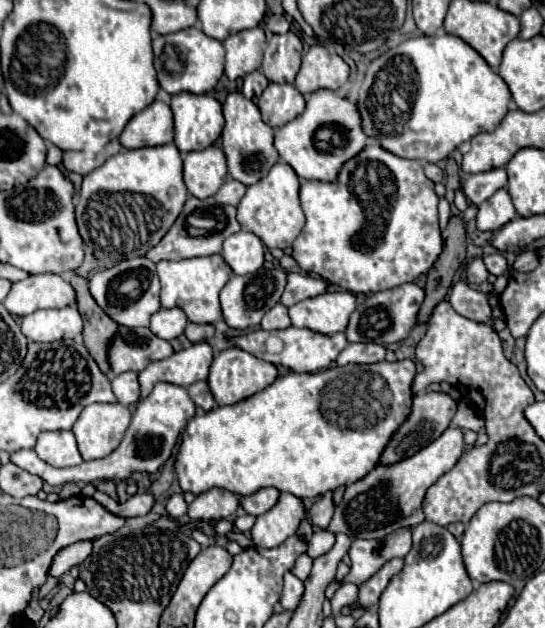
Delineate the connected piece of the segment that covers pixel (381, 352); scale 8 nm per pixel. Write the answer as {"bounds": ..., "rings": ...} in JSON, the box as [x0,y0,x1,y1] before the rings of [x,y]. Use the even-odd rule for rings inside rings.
{"bounds":[337,343,385,365],"rings":[[[349,343],[337,357],[337,365],[379,363],[385,359],[385,347],[377,343]]]}

